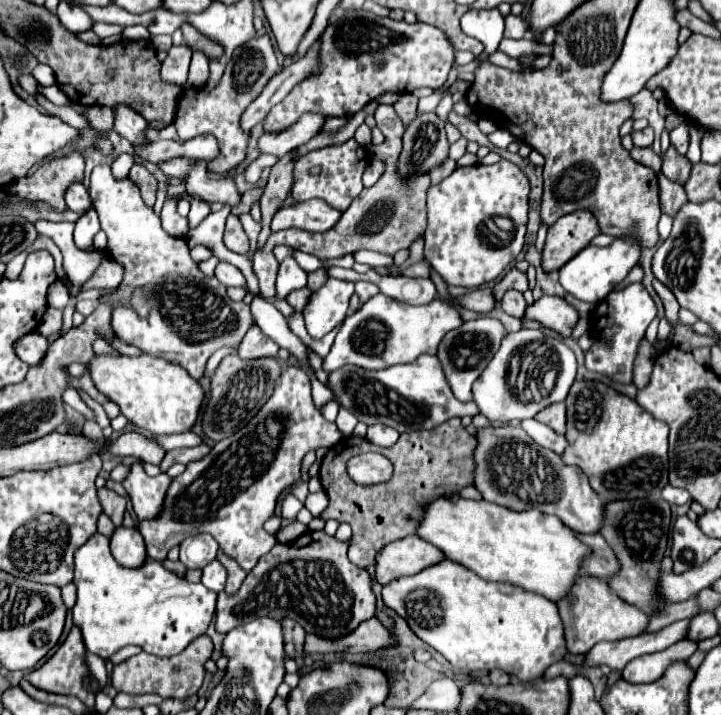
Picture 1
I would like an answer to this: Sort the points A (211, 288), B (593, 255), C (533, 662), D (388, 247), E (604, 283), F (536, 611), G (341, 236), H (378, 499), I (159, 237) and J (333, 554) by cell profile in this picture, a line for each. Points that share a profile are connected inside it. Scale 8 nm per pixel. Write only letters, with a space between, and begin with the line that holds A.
A I
B E
C F
D G
H
J

